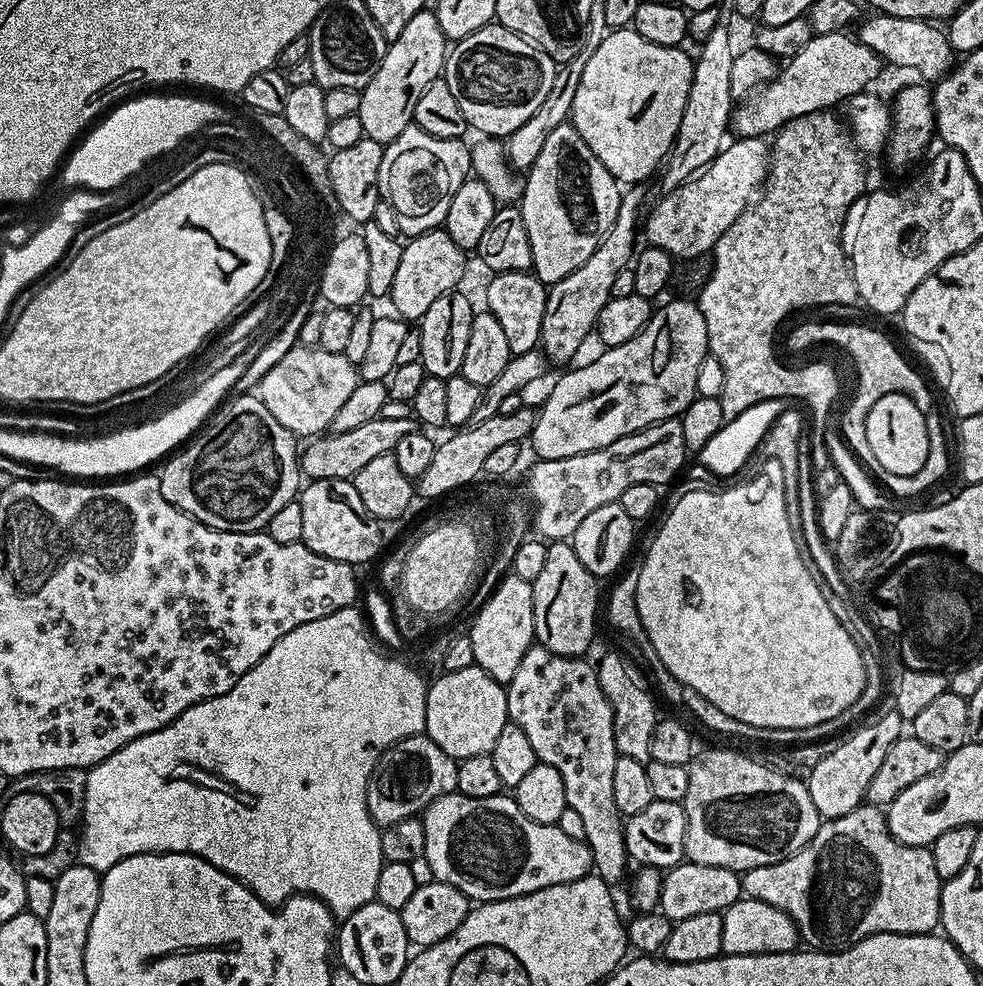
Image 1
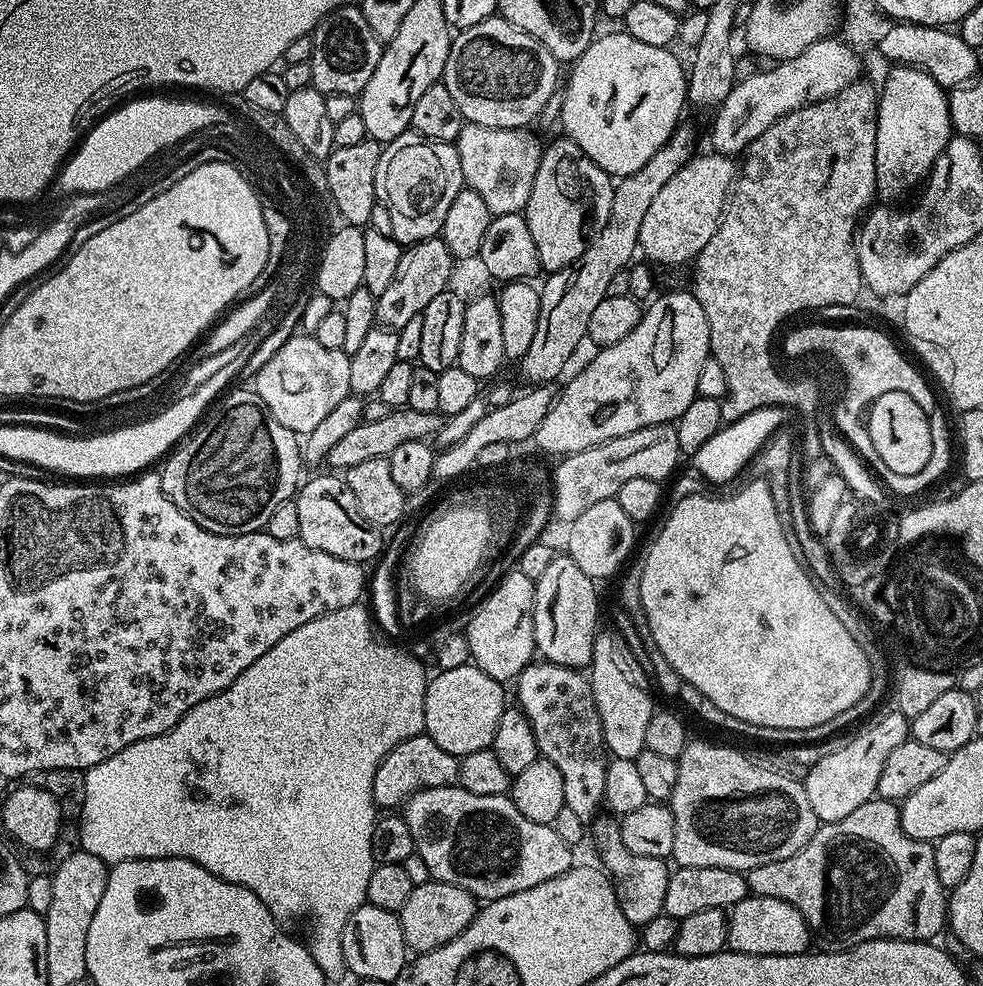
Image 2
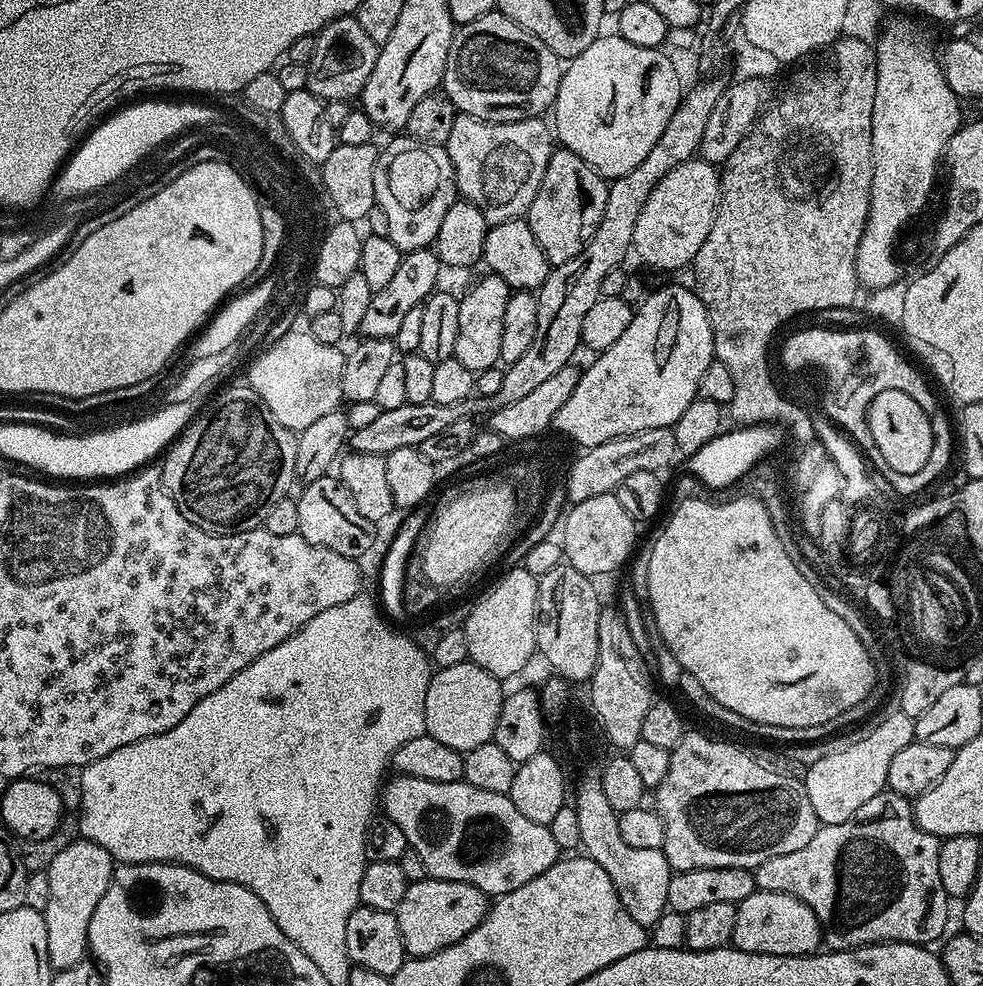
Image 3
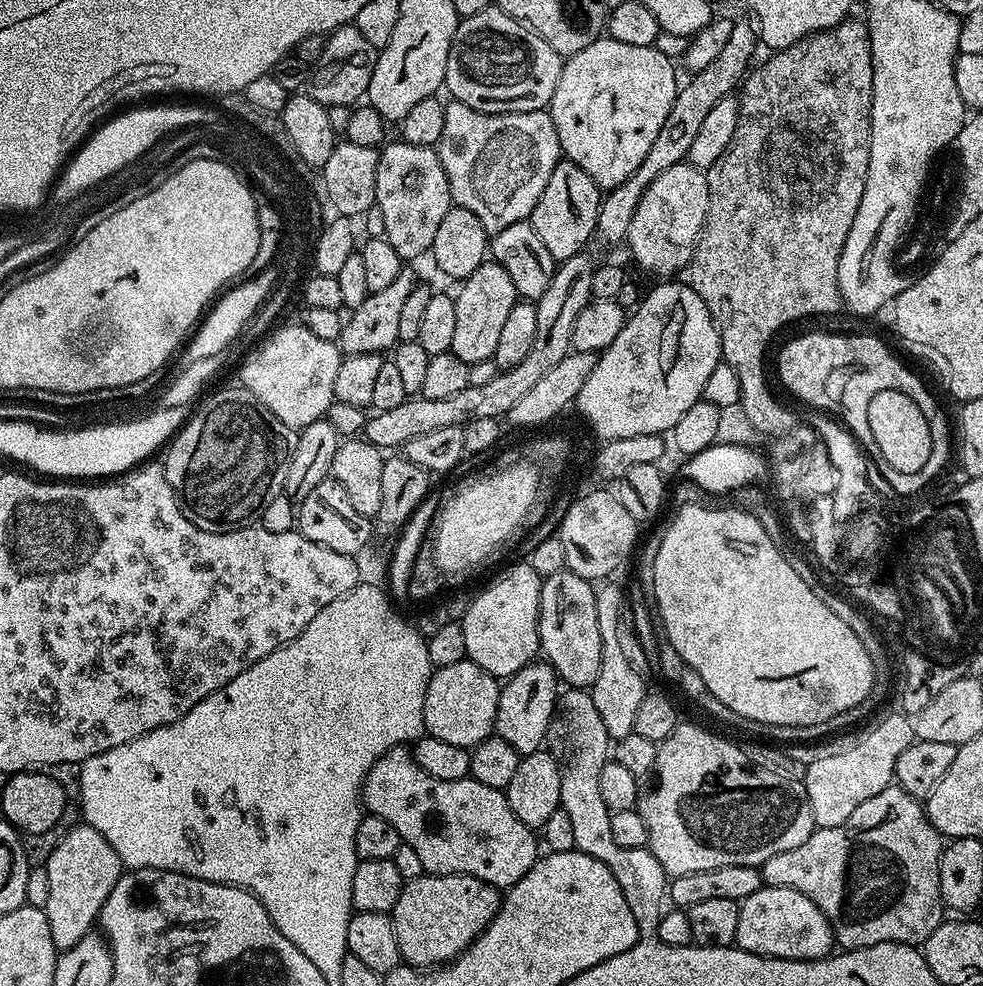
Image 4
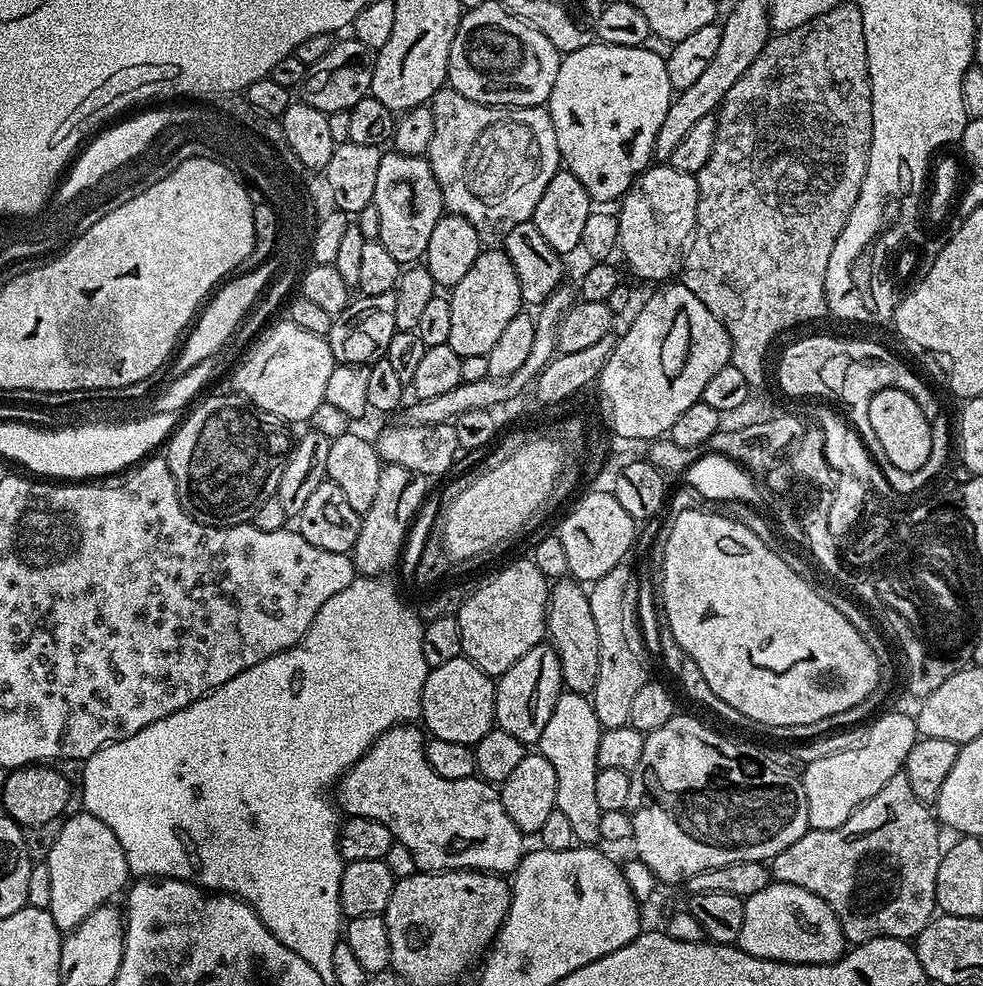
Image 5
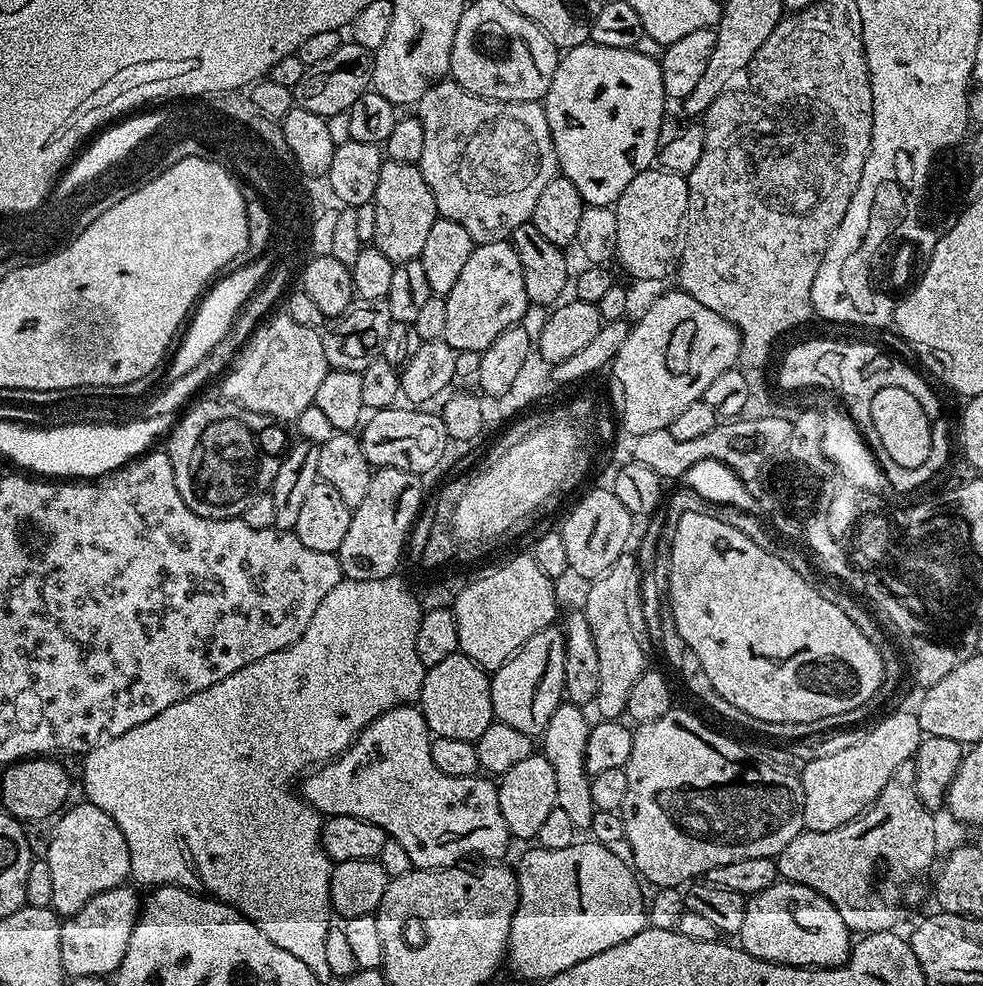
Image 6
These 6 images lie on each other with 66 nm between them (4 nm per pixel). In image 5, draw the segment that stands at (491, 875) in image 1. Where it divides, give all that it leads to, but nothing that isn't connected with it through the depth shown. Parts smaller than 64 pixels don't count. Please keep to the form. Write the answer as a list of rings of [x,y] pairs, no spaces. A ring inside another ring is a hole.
[[[415,723],[399,724],[386,730],[372,747],[348,772],[340,777],[334,788],[334,800],[345,817],[374,818],[390,830],[393,841],[412,855],[415,867],[421,872],[449,870],[479,870],[497,874],[515,873],[523,858],[525,833],[510,822],[506,806],[502,806],[499,791],[487,780],[451,780],[439,777],[427,761],[426,736]]]

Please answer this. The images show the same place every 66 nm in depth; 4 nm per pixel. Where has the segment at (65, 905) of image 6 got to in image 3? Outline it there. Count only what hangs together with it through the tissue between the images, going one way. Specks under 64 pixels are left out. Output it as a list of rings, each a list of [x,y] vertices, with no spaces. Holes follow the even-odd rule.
[[[77,838],[54,862],[50,862],[47,873],[50,878],[50,902],[46,902],[44,921],[46,922],[47,949],[53,969],[59,970],[74,966],[89,955],[88,935],[90,918],[102,894],[112,884],[114,859],[102,846],[94,841]]]

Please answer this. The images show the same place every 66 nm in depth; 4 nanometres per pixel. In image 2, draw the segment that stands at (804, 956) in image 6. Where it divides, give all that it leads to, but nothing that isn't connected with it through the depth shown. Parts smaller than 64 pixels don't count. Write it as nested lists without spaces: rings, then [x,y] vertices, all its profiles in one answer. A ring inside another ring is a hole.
[[[749,894],[728,912],[728,948],[755,956],[793,956],[810,948],[810,929],[790,902]],[[809,940],[809,944],[808,944]]]

